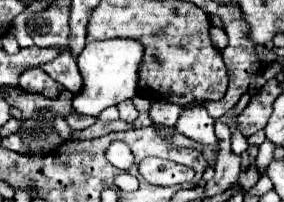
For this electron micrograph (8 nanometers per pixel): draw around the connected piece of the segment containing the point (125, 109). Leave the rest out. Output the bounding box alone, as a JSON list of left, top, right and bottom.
[118,101,138,123]

